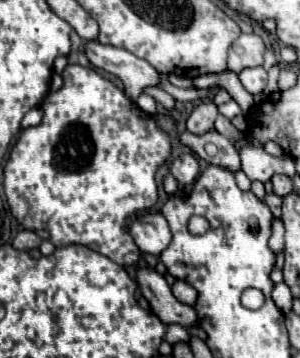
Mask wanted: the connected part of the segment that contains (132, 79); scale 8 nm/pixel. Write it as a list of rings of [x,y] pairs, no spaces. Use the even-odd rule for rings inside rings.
[[[93,40],[93,42],[87,42],[85,54],[93,67],[119,76],[131,100],[137,100],[143,88],[157,86],[161,80],[161,74],[147,60],[137,58],[127,50]]]

